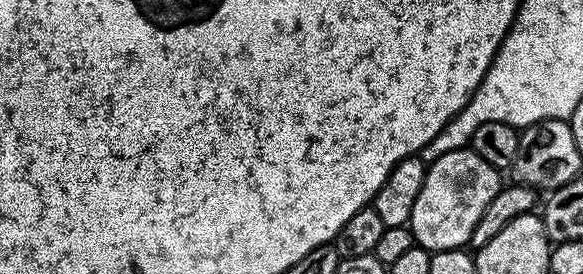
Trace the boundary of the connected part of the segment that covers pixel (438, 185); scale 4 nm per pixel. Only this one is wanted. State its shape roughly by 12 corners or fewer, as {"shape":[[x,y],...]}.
{"shape":[[470,149],[433,160],[411,214],[416,244],[466,248],[501,189]]}

